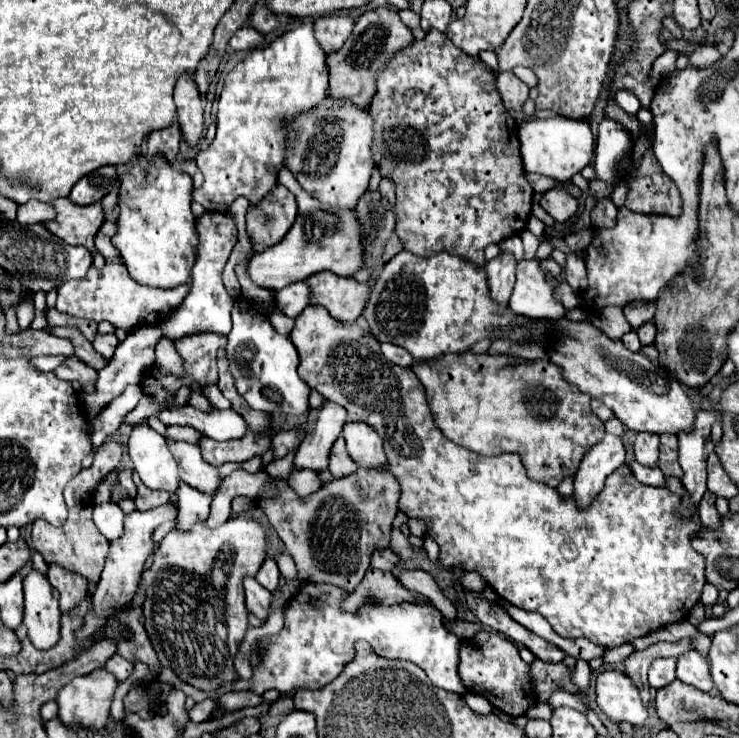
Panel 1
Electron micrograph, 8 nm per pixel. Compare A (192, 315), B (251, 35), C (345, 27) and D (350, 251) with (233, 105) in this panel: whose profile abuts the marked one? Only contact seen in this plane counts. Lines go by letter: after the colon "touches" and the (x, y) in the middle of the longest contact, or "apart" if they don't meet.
A: touches (217, 211)
B: touches (251, 49)
C: touches (317, 39)
D: touches (277, 173)

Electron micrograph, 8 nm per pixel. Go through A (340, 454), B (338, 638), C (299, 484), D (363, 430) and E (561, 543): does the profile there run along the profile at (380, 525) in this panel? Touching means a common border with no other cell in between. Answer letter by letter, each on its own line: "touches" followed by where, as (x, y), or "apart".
A: touches (347, 474)
B: touches (327, 583)
C: touches (298, 495)
D: touches (372, 467)
E: touches (398, 482)

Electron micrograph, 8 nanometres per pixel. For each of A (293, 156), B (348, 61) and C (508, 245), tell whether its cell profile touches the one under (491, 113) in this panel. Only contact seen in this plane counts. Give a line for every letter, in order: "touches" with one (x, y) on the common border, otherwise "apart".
A: touches (373, 137)
B: touches (397, 52)
C: touches (508, 236)

